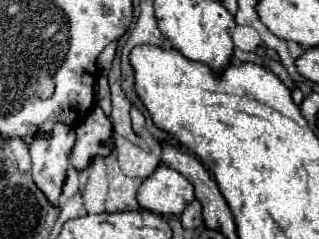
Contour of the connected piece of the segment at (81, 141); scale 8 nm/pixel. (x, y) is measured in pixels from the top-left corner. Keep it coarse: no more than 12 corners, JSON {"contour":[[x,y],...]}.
{"contour":[[94,106],[76,126],[70,162],[82,170],[94,156],[108,156],[112,124]]}

